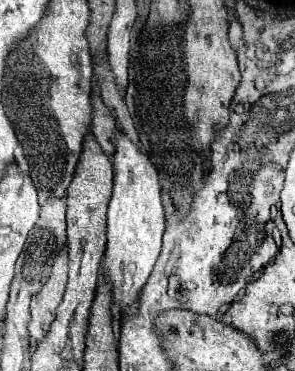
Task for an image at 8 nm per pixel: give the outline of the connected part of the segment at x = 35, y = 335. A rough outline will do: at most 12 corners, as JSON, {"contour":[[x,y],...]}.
{"contour":[[66,249],[50,279],[32,297],[30,343],[38,343],[54,321],[68,281]]}

